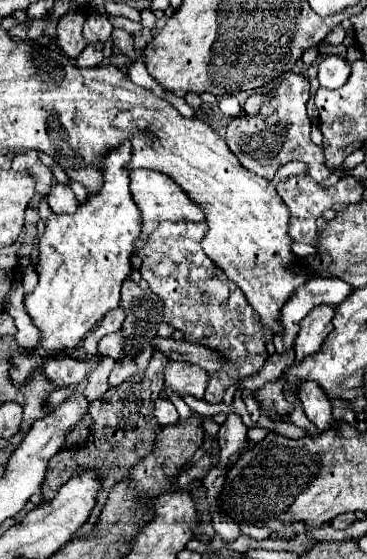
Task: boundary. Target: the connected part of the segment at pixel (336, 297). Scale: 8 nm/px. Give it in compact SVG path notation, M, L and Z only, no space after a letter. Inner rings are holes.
M317 277L313 281L307 281L303 287L297 289L297 293L287 301L287 305L281 311L279 323L285 329L283 335L297 335L301 319L313 307L321 303L337 307L349 293L351 293L351 285L339 281L339 277L327 277L327 279Z

